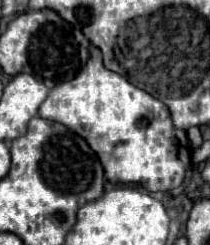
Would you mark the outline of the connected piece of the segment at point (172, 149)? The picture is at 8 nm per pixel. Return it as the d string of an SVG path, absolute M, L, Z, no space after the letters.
M92 47L88 63L82 67L82 71L72 81L60 83L50 91L46 101L40 105L40 117L58 121L58 123L66 125L70 131L84 137L88 141L88 145L96 151L96 155L106 171L106 179L112 185L142 183L152 193L168 191L182 183L184 173L190 165L192 145L186 137L186 131L178 131L172 125L168 107L164 103L160 103L158 99L154 99L152 95L148 95L146 91L128 83L122 75L108 71L102 65L102 53L96 47Z

